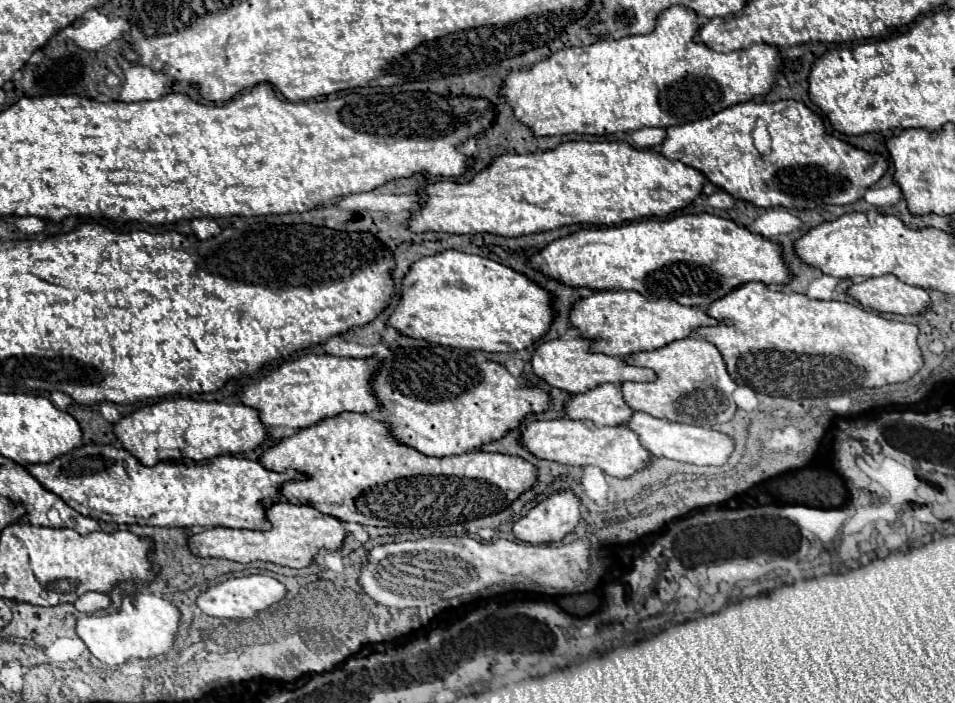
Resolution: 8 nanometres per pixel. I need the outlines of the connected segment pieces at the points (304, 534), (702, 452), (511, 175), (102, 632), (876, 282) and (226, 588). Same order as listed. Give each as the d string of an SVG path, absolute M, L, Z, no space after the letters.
M286 500L274 504L268 510L268 520L272 522L270 530L234 530L234 528L210 528L188 538L188 546L196 556L218 556L234 562L252 562L264 560L290 568L306 568L314 562L316 552L320 550L342 550L346 528L344 522L318 512L308 504L290 504Z
M634 412L632 420L628 422L628 428L640 436L642 446L648 448L654 456L664 456L670 460L688 462L688 464L696 464L696 466L722 466L730 458L730 454L734 452L734 446L736 446L732 436L722 434L718 430L670 422L670 420L654 418L644 412Z
M564 142L554 150L536 154L504 154L494 158L494 164L476 174L470 182L436 182L426 186L428 200L410 220L412 232L450 232L450 234L478 234L490 232L500 236L524 236L546 232L570 224L616 226L648 216L668 216L686 208L702 194L706 176L678 160L668 160L654 150L638 150L628 142Z
M122 594L122 608L116 614L106 616L84 616L76 624L78 636L84 640L88 650L104 664L108 666L120 666L132 658L154 658L168 654L172 650L172 644L178 634L180 624L180 610L166 598L154 596L154 594L134 594L128 598L128 594Z
M894 274L868 278L864 282L854 284L848 292L862 306L872 308L876 312L922 314L930 306L930 296L924 288L908 286L900 282Z
M254 574L254 576L240 576L240 578L230 578L220 584L210 586L206 592L198 596L198 608L216 618L228 618L228 620L238 620L238 618L254 618L258 612L270 608L272 604L280 602L286 596L286 586L278 582L272 576L266 574Z

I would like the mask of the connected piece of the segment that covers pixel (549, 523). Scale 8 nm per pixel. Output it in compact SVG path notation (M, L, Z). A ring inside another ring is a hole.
M562 490L534 506L524 518L514 524L512 532L520 542L560 542L566 534L574 532L578 520L580 500L570 490Z

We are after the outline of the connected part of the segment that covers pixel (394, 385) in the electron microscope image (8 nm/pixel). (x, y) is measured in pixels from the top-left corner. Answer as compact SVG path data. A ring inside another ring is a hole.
M432 344L398 346L390 354L384 354L384 368L374 376L372 388L382 408L390 412L384 422L388 422L394 438L426 456L456 456L480 450L484 444L500 440L508 430L518 428L528 414L546 412L550 406L548 392L530 384L524 376L512 376L502 364L474 360L472 356L462 356L454 348Z

